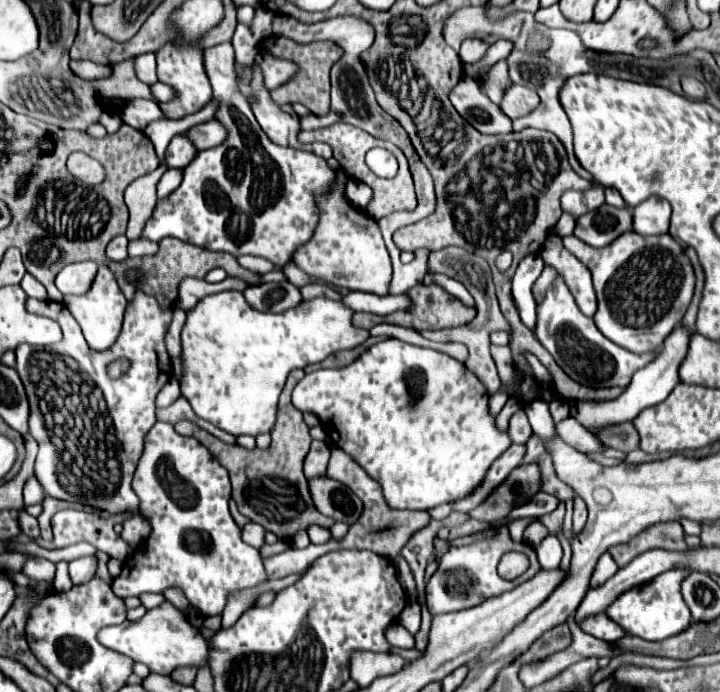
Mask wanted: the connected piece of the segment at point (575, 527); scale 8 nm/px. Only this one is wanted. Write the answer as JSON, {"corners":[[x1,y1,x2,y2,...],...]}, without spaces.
{"corners":[[576,497,574,499,574,521,572,521,572,533,574,535,578,535,578,531,582,531,582,527,586,525,586,515,588,515,586,503,580,497]]}

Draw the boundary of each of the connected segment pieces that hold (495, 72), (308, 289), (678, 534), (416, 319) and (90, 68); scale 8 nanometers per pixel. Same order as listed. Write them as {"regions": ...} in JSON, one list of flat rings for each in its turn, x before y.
{"regions":[[[498,61,490,69,487,78,482,79,482,91,498,106,500,106,506,90,510,87,511,81,506,61]],[[312,283,312,285,306,285,300,289,302,293,302,299,304,301,310,301,314,297,328,297,328,299,334,299,334,301,340,301,340,293,336,293,332,287,328,285,322,285,322,283]],[[672,521,672,523,656,523,652,527,648,527,646,531,638,533,636,539,632,539,630,543,618,545,618,547,610,547,610,555,614,557,618,567,628,565,634,557,642,555,644,551,650,549,668,549,668,551,684,551,688,549,686,541,684,541,684,531,682,525]],[[419,284,414,286,410,290,406,291,406,295,410,299,414,299,414,311,398,311,394,315,386,315,386,317,378,317,378,315,370,315,370,313,354,313,352,317,352,323,356,327,362,327,362,329,372,329,374,325,378,323,390,323,394,325,402,325,402,327,408,327,408,329,446,329,446,327,458,327,458,325,464,325,468,321,474,319,476,311,474,309,468,309,464,307,460,301,452,299,444,289,440,289,438,285,424,285]],[[86,59,70,61,70,69,82,79,102,79,102,77,112,75,112,67,98,65,98,63,92,63,92,61,86,61]]]}

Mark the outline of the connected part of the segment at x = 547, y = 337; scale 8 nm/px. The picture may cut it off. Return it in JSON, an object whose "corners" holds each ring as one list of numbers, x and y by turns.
{"corners":[[556,277,546,293,546,299,538,305,538,323,534,333,538,341,550,351,554,361,564,369,564,373,588,387,626,387,632,375,656,357,656,353,630,353,606,339,594,325,594,319,586,317,578,309,572,293,560,277]]}

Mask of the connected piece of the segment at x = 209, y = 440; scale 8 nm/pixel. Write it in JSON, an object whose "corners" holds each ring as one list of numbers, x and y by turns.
{"corners":[[296,369,288,375,286,387,280,395,278,415,272,429,272,443,268,449,248,451,240,445,228,445,190,421,180,421,174,425,176,433,186,437,196,437,228,469,232,481,232,499,236,501,240,513,246,515,250,521,262,525,266,531,272,531,282,541,290,541,296,531,306,529,310,525,322,525,322,527,334,525,334,519,326,519,322,513,316,511,308,491,308,481,302,473,302,463,310,449,312,437,308,433,308,425,302,419,302,413,290,403,292,389,302,377,304,377,302,369]]}

